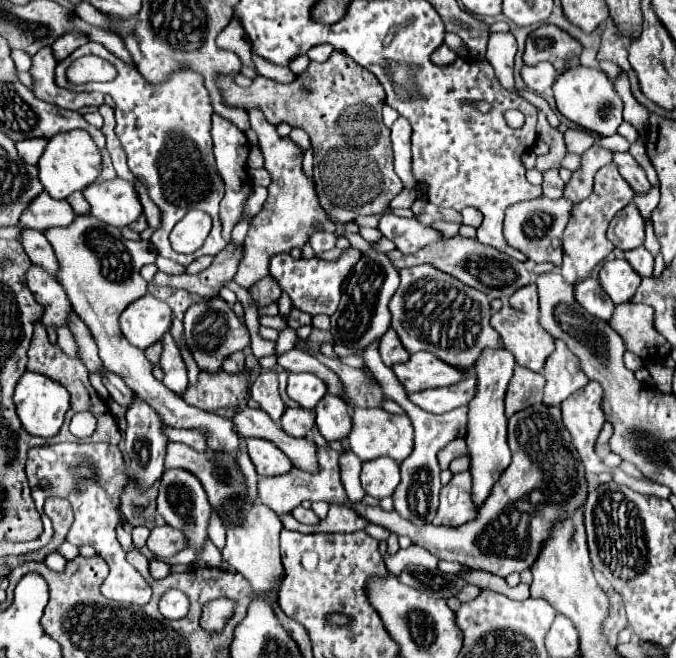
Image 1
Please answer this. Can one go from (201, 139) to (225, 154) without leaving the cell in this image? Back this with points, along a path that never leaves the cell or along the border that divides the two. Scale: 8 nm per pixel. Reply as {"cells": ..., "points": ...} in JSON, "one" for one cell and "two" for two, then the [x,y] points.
{"cells":"two","points":[[214,114],[212,116],[211,129],[212,144],[218,172],[225,182],[224,197],[220,202],[219,211],[222,234]]}

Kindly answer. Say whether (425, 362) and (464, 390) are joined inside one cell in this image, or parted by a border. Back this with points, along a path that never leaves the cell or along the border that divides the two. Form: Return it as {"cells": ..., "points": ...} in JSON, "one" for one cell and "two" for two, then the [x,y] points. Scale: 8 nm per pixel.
{"cells":"two","points":[[408,394],[417,391],[424,391],[425,389],[441,388],[448,387],[449,385],[454,385],[455,383],[462,381],[466,377],[466,374]]}

